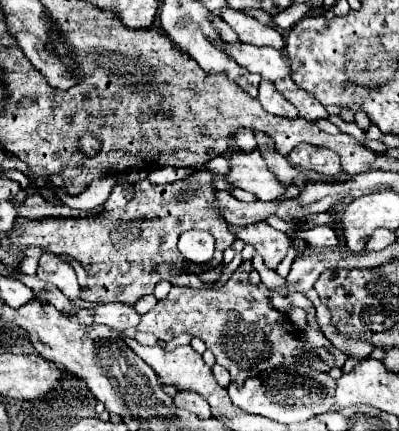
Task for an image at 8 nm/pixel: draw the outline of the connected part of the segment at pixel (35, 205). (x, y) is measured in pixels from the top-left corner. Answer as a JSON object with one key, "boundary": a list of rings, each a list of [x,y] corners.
{"boundary":[[[31,194],[31,196],[27,196],[25,202],[19,206],[19,212],[17,212],[17,214],[19,214],[21,218],[28,220],[40,220],[50,216],[63,216],[65,218],[88,217],[101,211],[101,206],[86,211],[72,209],[67,205],[62,204],[62,201],[57,194],[55,194],[55,196],[57,196],[58,203],[53,206],[53,204],[49,204],[43,196]]]}

